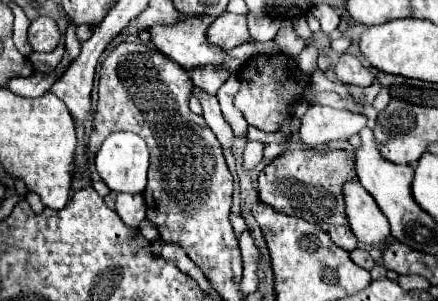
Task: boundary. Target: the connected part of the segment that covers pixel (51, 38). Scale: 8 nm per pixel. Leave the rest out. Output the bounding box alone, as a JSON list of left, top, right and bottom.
[29,17,61,51]

